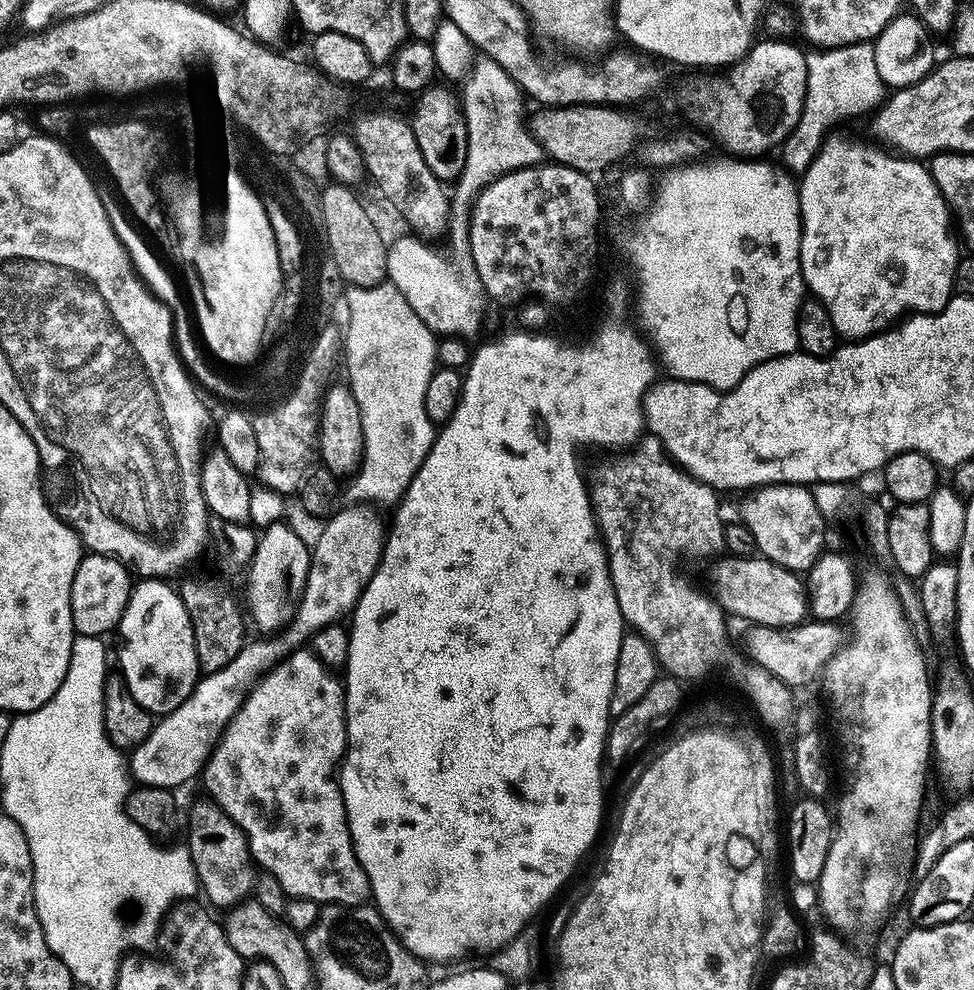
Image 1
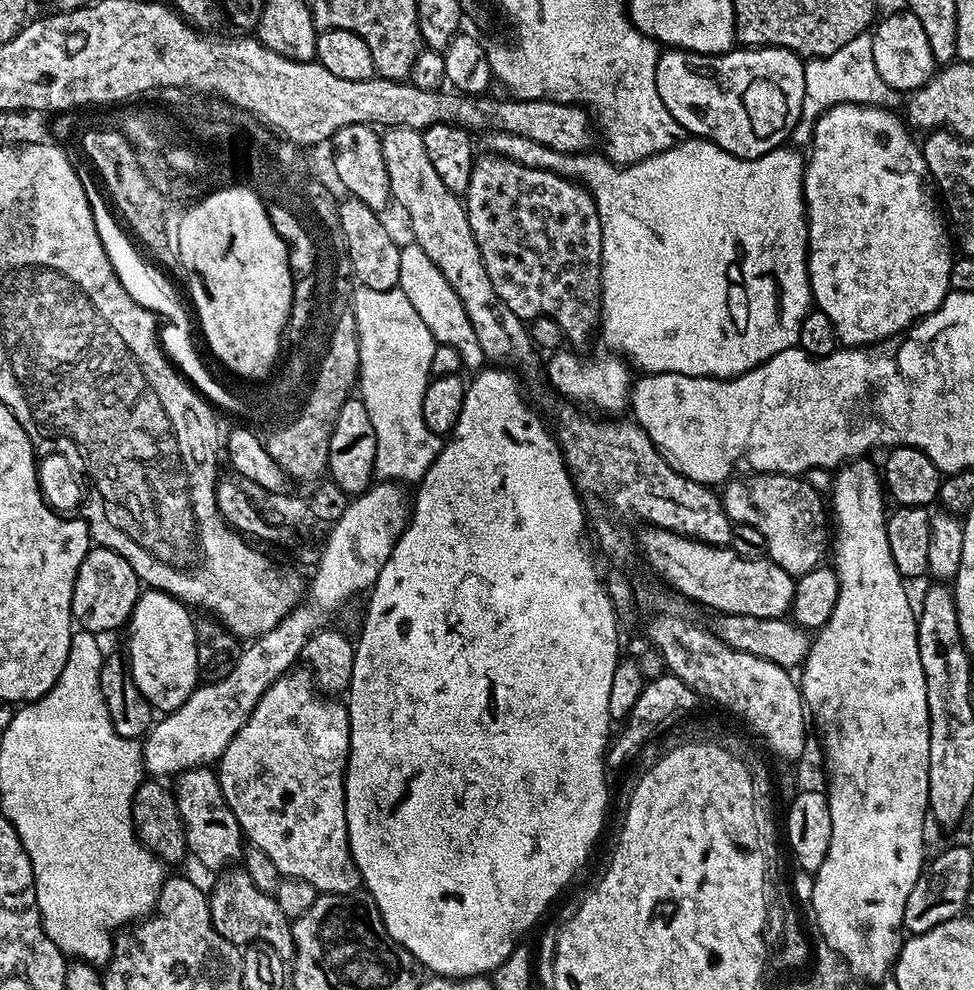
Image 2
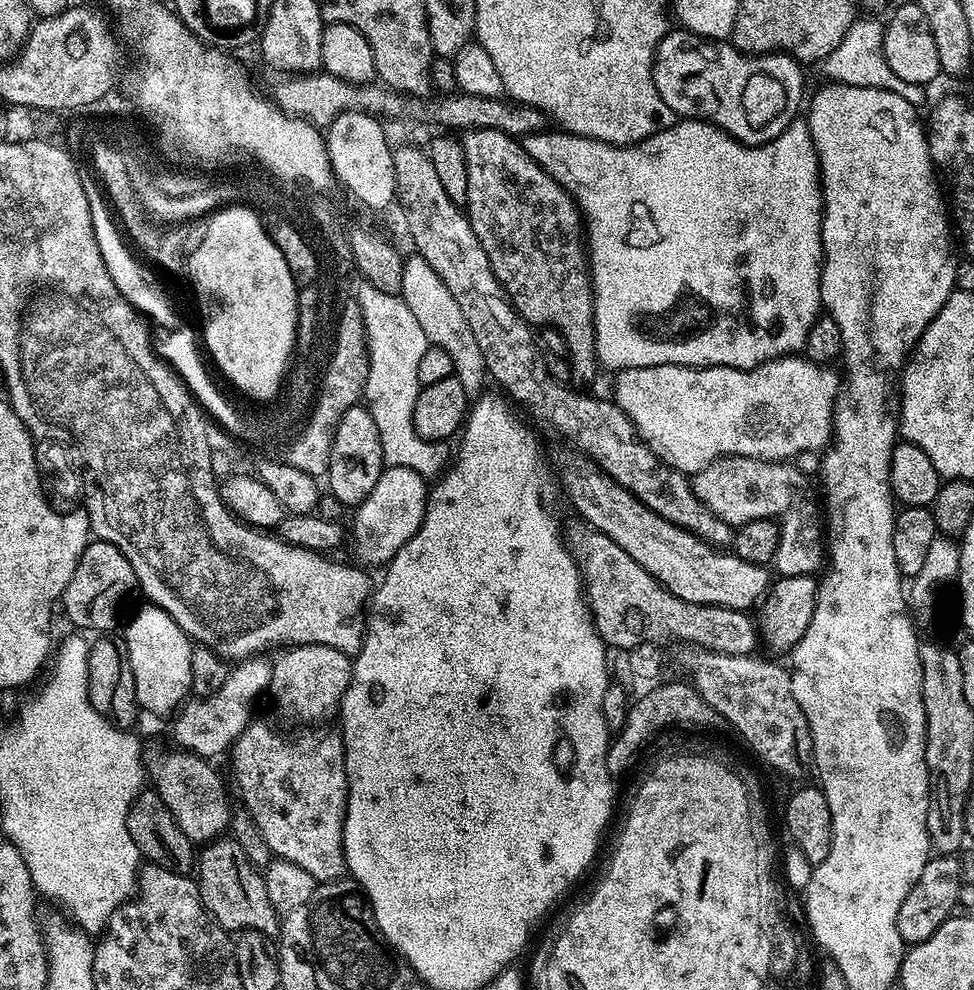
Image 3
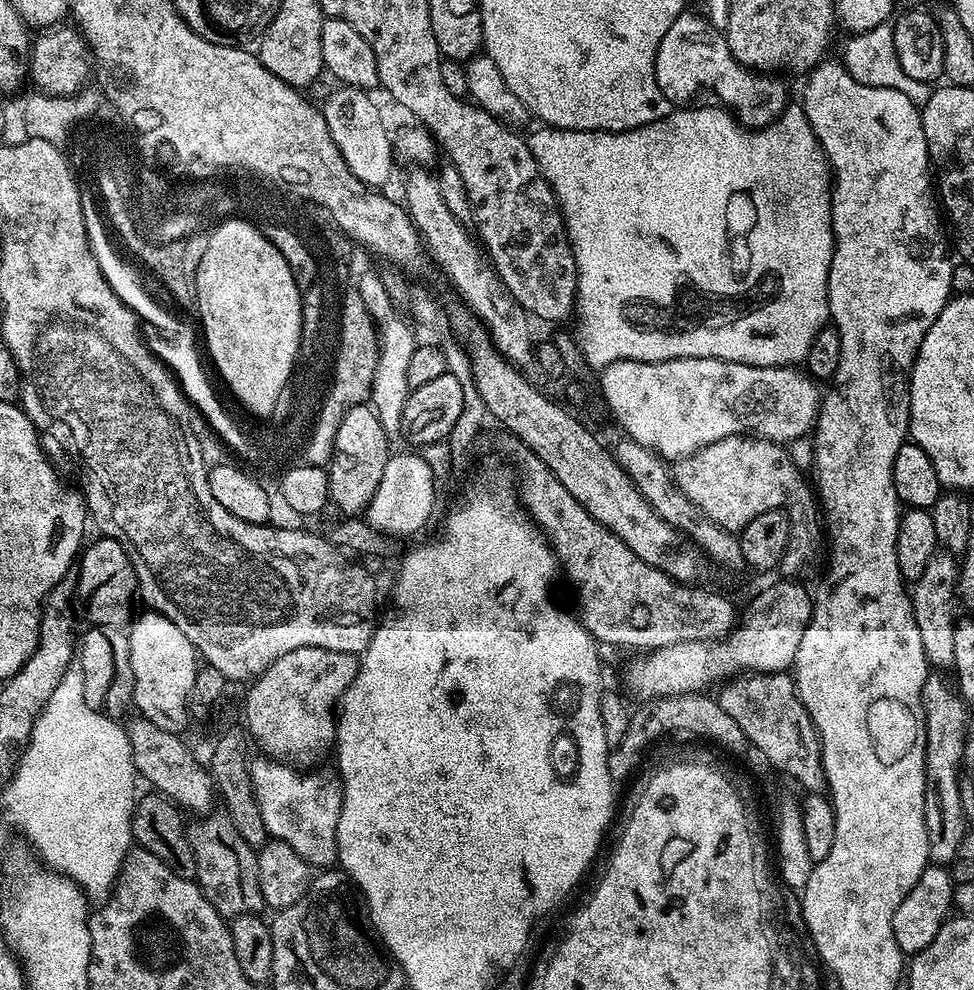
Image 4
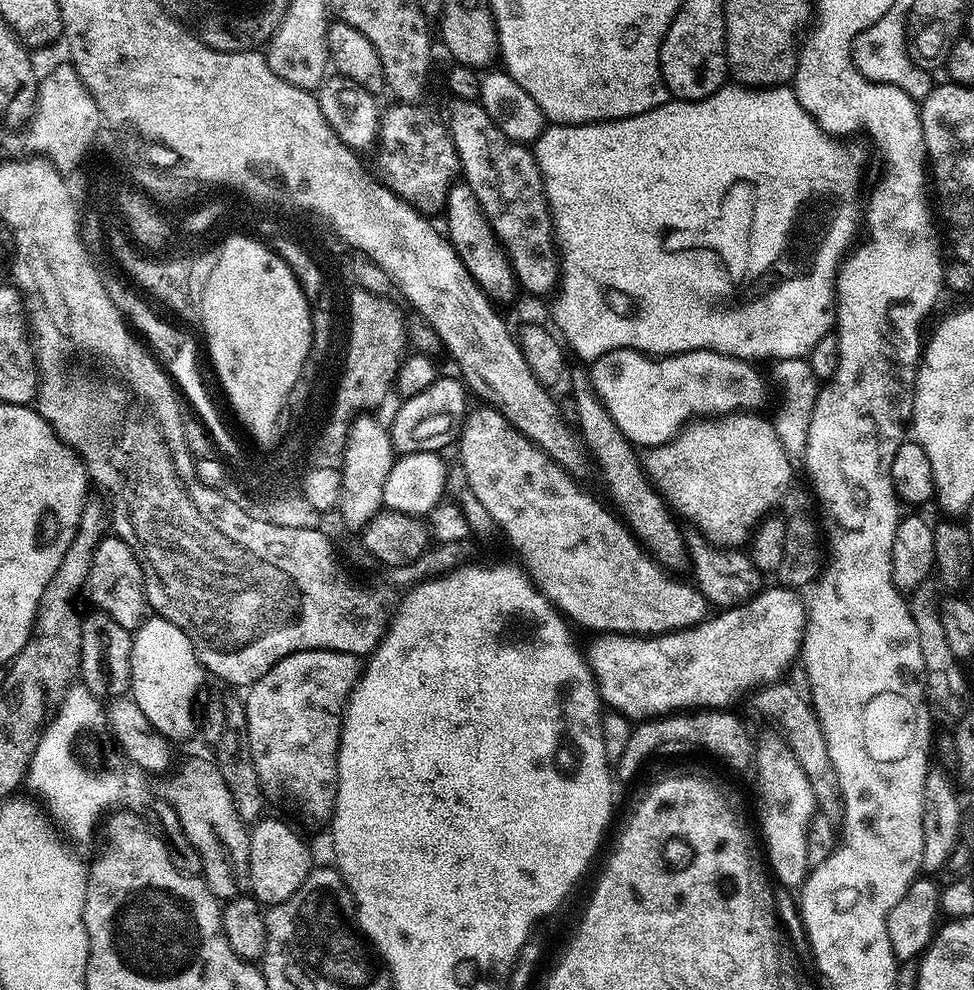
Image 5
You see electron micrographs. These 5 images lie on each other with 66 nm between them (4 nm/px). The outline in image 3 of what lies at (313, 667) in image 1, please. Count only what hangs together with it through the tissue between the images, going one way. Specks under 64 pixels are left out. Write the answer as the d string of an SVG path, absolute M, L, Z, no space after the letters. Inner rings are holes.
M257 722L249 723L248 728L243 732L241 736L236 739L235 744L232 745L230 749L230 757L232 756L232 776L236 779L236 788L240 791L240 800L245 804L243 806L246 809L246 812L252 816L254 822L257 824L258 830L261 831L262 838L265 839L266 846L269 847L269 850L272 851L273 857L285 860L286 862L294 862L294 866L302 866L302 870L306 870L308 874L310 874L317 882L322 884L330 884L337 880L343 880L346 876L346 861L344 858L344 809L348 806L348 775L346 774L346 770L344 769L344 741L342 739L341 733L339 731L336 732L312 732L316 730L308 730L305 736L296 736L291 740L288 736L283 736L280 732L275 732L274 729L271 728L268 724L256 724Z

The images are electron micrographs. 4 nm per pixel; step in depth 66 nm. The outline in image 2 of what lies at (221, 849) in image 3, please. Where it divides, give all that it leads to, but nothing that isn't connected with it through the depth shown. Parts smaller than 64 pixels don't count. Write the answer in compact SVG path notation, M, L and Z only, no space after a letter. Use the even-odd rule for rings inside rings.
M232 866L221 871L220 876L208 896L210 906L210 918L214 922L214 930L222 934L231 944L247 946L249 944L266 944L273 948L285 962L291 961L296 955L292 926L289 917L282 914L280 907L276 905L275 895L260 892L250 874L243 867Z

